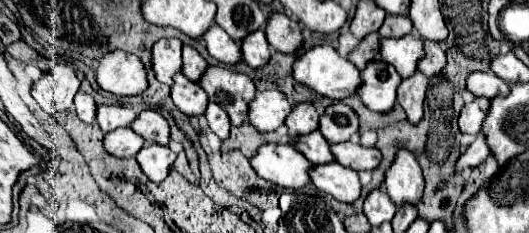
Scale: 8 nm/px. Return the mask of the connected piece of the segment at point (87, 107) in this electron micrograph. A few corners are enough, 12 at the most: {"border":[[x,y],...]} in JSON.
{"border":[[79,92],[75,98],[77,116],[93,122],[97,104],[93,96]]}

